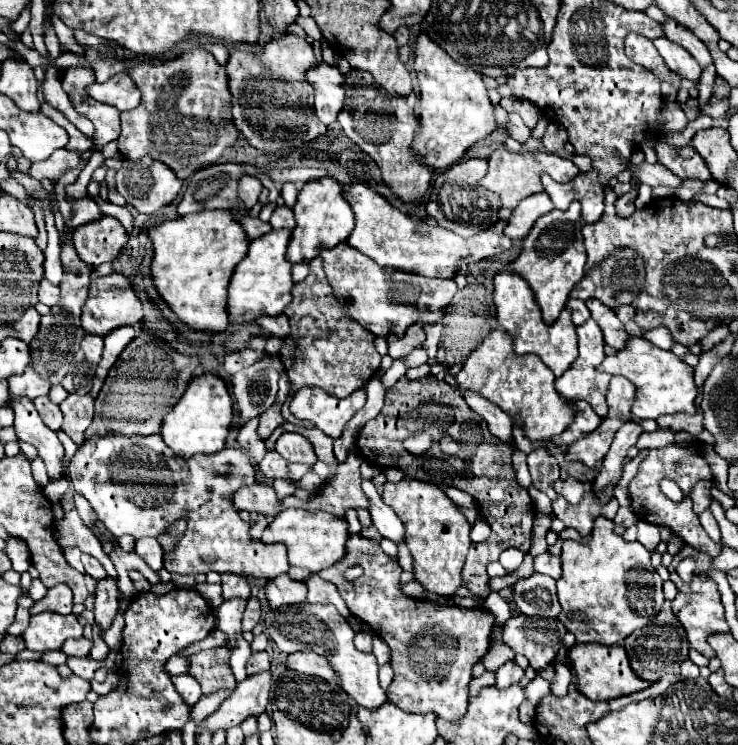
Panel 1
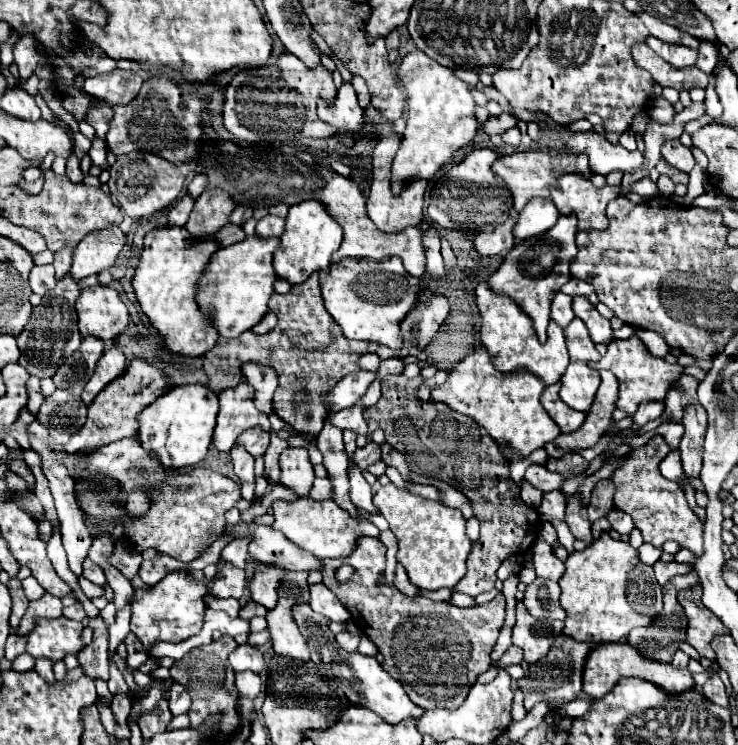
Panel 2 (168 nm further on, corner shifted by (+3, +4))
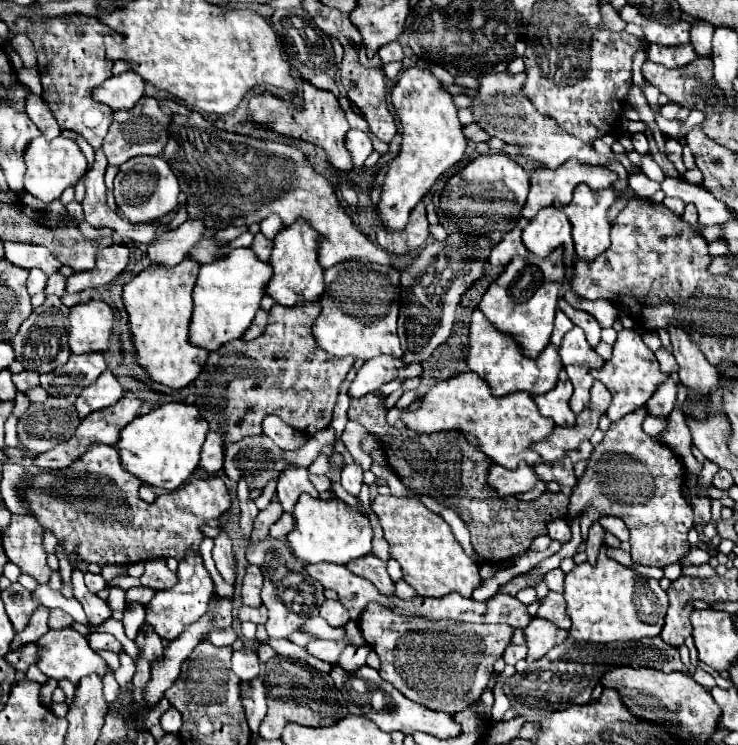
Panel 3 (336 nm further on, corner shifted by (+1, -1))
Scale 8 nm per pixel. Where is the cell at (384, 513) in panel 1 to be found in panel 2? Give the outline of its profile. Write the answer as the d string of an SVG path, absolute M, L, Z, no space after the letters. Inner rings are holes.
M358 466L348 468L348 480L350 480L350 500L354 506L364 508L368 514L376 514L378 510L372 504L372 488L364 480L364 472Z

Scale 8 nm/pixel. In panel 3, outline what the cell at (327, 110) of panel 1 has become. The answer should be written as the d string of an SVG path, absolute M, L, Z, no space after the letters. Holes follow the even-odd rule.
M350 129L346 133L346 147L352 153L354 167L362 167L366 157L372 153L372 141L362 129Z

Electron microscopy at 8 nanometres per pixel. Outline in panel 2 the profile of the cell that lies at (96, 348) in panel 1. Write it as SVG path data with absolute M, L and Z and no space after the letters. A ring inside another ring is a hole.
M84 338L78 352L80 352L82 360L88 364L88 368L92 368L104 352L104 342L98 338Z

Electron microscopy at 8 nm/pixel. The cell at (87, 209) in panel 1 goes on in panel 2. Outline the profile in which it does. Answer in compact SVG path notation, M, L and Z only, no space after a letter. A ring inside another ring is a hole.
M64 248L64 250L56 252L54 268L56 268L56 278L58 278L58 280L60 280L62 276L66 276L66 274L68 274L70 264L72 264L72 250L70 250L70 248Z

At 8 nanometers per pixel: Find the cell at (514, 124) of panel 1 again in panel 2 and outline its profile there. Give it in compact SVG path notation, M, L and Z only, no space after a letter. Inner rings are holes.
M500 114L500 116L490 116L484 124L482 124L482 130L486 134L502 134L504 130L512 128L516 124L516 120L510 116L510 114Z

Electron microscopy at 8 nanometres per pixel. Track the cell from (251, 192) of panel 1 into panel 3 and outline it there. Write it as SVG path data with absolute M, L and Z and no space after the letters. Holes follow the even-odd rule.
M194 217L184 221L178 229L170 229L158 235L156 241L148 245L148 255L154 265L178 265L182 259L186 259L188 251L198 245L204 237L206 225L202 219Z

